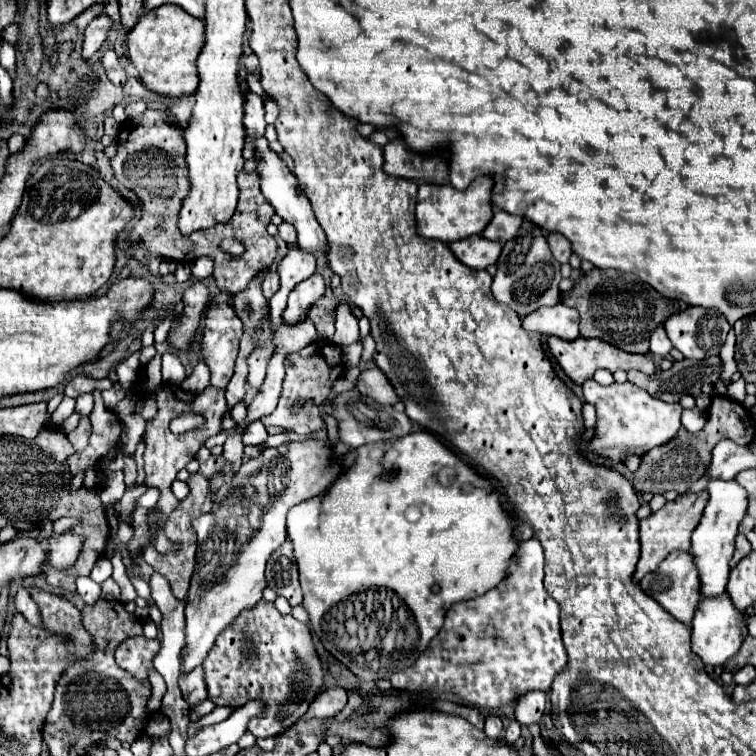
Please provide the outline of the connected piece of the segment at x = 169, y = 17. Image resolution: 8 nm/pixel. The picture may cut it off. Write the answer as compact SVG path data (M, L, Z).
M163 5L143 13L139 27L129 33L129 59L139 71L143 85L165 97L183 97L195 93L199 83L197 57L205 45L205 23L187 15L181 7Z

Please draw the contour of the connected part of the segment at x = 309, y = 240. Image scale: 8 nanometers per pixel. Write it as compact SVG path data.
M257 137L253 141L253 157L259 159L257 163L257 173L259 173L259 179L261 179L261 191L263 195L273 203L277 215L295 225L297 233L299 233L299 247L303 247L305 251L311 251L311 253L323 253L323 247L327 247L327 241L323 239L323 229L319 227L313 211L311 211L311 205L307 203L307 199L303 195L297 193L297 187L295 187L295 175L287 169L287 165L279 159L279 155L275 151L269 149L269 143L265 137Z

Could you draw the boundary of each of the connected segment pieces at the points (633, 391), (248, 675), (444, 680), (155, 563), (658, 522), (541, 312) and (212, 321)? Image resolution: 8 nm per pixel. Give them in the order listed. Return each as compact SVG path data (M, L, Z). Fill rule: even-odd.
M589 379L583 383L583 397L597 409L597 431L589 449L613 461L625 461L625 457L631 453L645 455L649 449L673 439L681 429L679 403L659 401L629 381L603 387Z
M261 599L251 611L243 611L219 635L219 639L215 641L215 647L211 649L211 655L207 655L207 659L203 661L203 671L205 671L205 683L207 683L207 698L215 705L231 706L237 709L253 699L260 699L265 703L265 709L261 711L261 715L257 715L249 723L249 731L255 737L277 737L277 735L285 733L289 727L293 727L307 713L309 705L317 697L319 689L323 687L323 675L325 675L325 671L321 667L321 659L315 651L309 627L305 623L299 623L291 615L281 615L275 609L275 605L265 599ZM245 637L255 643L253 645L255 655L251 661L245 659L245 653L243 653Z
M538 537L523 543L512 559L509 579L481 597L455 603L447 611L443 629L415 661L415 667L391 675L393 689L455 693L463 703L479 709L499 709L535 689L549 691L557 671L567 665L559 625L561 609L545 591L544 551Z
M185 529L185 543L189 545L185 545L183 549L159 555L153 547L147 547L147 551L143 553L143 559L171 583L173 595L181 601L187 597L187 587L191 581L191 573L195 569L195 551L197 551L195 541L197 541L195 531Z
M703 489L699 493L685 493L681 497L677 497L671 503L665 503L663 509L659 509L657 513L651 513L651 517L641 521L641 559L637 563L637 571L633 575L633 579L639 583L647 573L655 571L657 565L675 549L683 549L687 551L691 547L691 533L697 527L701 513L707 505L709 499L709 491Z
M557 303L555 307L539 307L523 319L523 327L547 337L555 335L571 341L579 337L579 313L563 303Z
M219 293L215 303L209 307L209 313L205 317L205 331L203 331L203 349L201 349L201 359L207 361L211 369L211 385L225 389L229 379L235 373L235 359L239 353L239 339L243 335L243 323L237 317L235 309L227 303L231 295Z

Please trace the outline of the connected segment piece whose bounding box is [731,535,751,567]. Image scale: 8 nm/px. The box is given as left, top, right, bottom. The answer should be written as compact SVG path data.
M737 535L737 545L735 545L735 553L733 553L733 559L731 559L731 567L735 567L747 553L751 551L751 545L749 541L743 537L743 535Z

